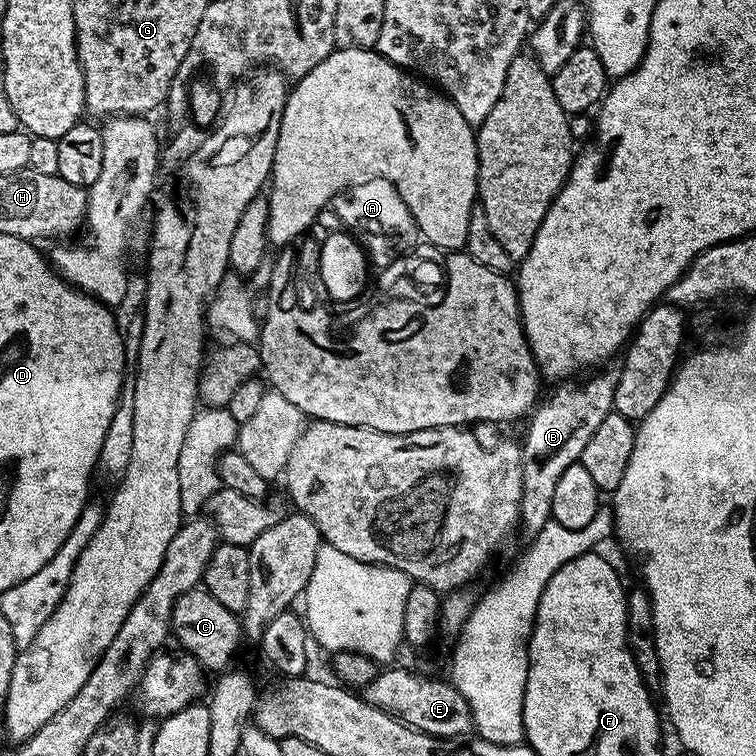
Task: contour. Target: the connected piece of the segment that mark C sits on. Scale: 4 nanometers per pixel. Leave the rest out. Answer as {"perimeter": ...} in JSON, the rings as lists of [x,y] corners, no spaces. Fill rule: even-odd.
{"perimeter":[[[197,586],[182,594],[178,602],[174,602],[170,632],[174,640],[176,636],[177,642],[184,647],[181,649],[187,655],[193,656],[201,668],[209,673],[219,674],[233,663],[231,660],[240,648],[242,620],[237,613],[226,610],[226,606],[222,606],[222,602],[214,598],[214,594],[210,594],[202,586]]]}

